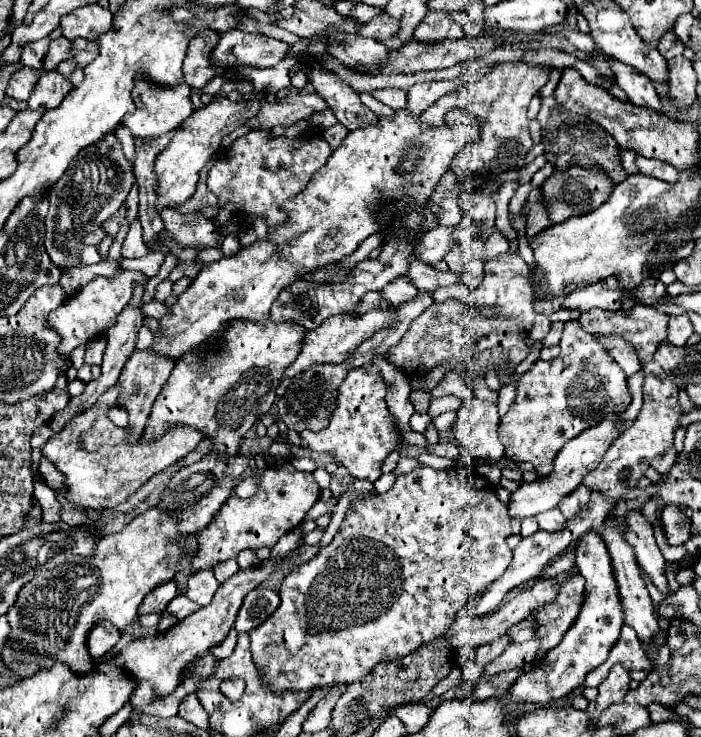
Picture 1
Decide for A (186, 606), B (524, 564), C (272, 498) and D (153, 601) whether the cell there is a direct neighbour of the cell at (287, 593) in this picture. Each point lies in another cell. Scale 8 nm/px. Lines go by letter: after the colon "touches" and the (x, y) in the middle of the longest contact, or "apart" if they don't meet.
A: apart
B: touches (491, 582)
C: apart
D: apart

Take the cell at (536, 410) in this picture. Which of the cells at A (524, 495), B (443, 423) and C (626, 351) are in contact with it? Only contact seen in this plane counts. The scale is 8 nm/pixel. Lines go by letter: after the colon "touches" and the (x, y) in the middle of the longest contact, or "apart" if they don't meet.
A: touches (575, 437)
B: apart
C: touches (610, 355)

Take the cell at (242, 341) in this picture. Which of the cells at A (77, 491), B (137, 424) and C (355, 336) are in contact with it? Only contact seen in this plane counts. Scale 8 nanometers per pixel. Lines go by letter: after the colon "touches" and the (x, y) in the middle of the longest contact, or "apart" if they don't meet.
A: touches (174, 427)
B: touches (155, 400)
C: touches (296, 357)

